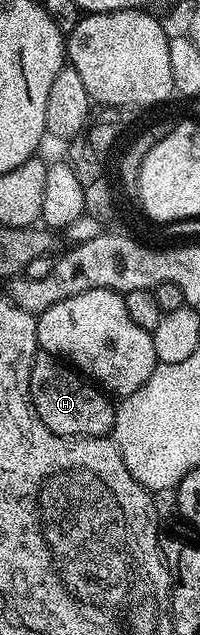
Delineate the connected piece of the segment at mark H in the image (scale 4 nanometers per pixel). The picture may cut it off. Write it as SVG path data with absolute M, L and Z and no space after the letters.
M39 351L30 368L30 403L40 422L57 436L106 436L114 427L116 408L111 397L49 352Z

